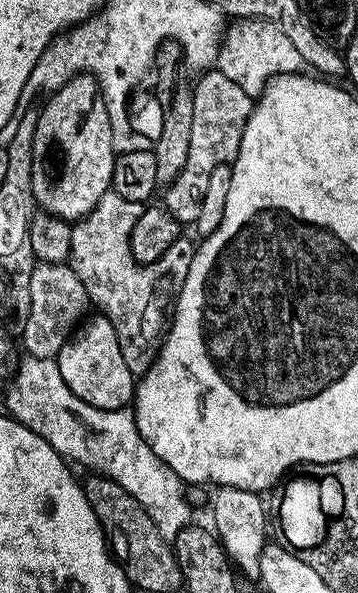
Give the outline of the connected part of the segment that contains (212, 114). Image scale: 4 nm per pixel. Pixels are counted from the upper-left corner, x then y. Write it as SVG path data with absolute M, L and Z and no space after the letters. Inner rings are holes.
M208 69L193 83L193 129L190 134L188 157L181 173L162 193L167 211L177 217L181 225L193 225L201 214L201 201L205 201L205 188L213 169L234 163L241 149L241 137L251 116L253 99L240 85L229 81L218 69Z

